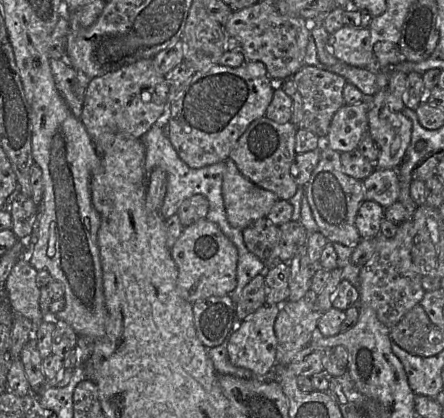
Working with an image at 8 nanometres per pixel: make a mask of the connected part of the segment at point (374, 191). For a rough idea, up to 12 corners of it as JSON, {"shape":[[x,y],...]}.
{"shape":[[375,169],[363,181],[365,200],[398,201],[396,169]]}

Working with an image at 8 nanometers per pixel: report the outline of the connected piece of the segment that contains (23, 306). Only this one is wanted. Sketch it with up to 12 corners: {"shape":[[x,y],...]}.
{"shape":[[26,255],[17,260],[4,286],[15,314],[45,318],[39,306],[37,270]]}

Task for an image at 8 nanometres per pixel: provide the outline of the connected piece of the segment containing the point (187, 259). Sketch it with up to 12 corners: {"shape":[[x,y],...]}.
{"shape":[[207,219],[171,248],[191,304],[230,295],[237,248]]}

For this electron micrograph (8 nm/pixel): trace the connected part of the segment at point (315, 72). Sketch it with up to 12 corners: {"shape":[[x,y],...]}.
{"shape":[[304,65],[291,79],[302,96],[298,128],[327,136],[347,80]]}

